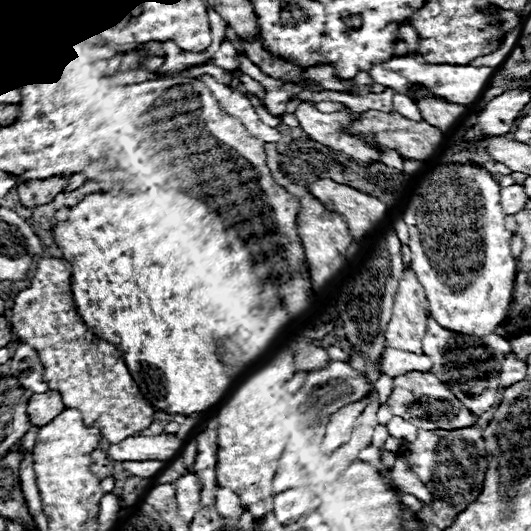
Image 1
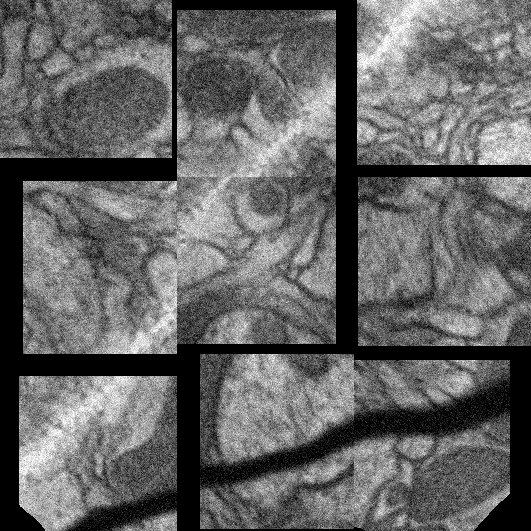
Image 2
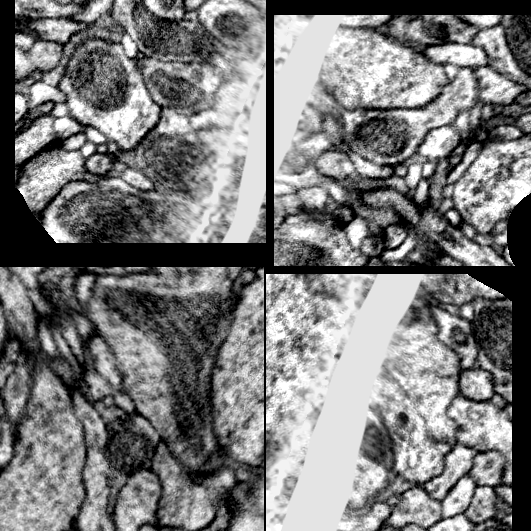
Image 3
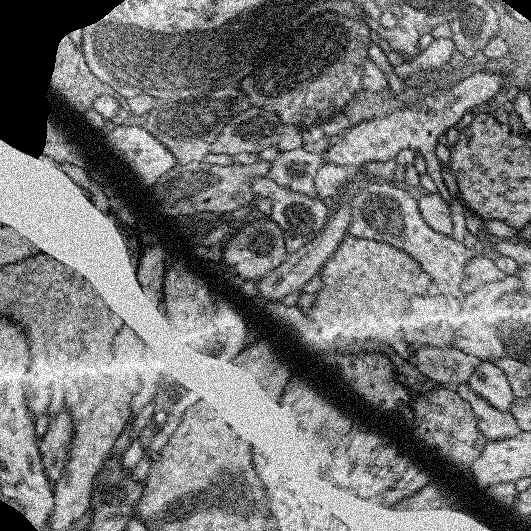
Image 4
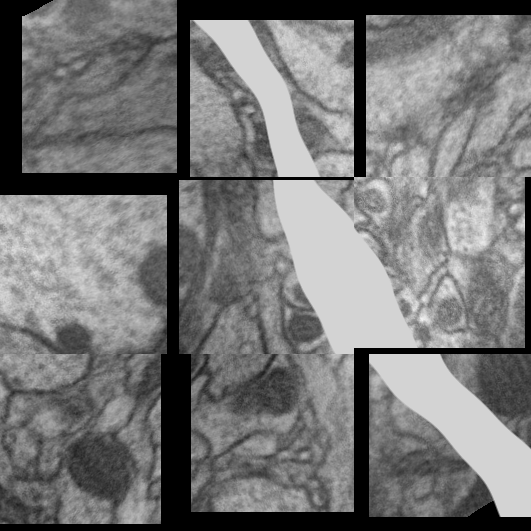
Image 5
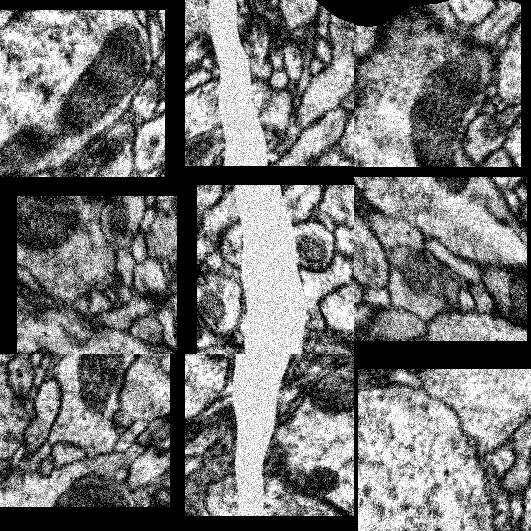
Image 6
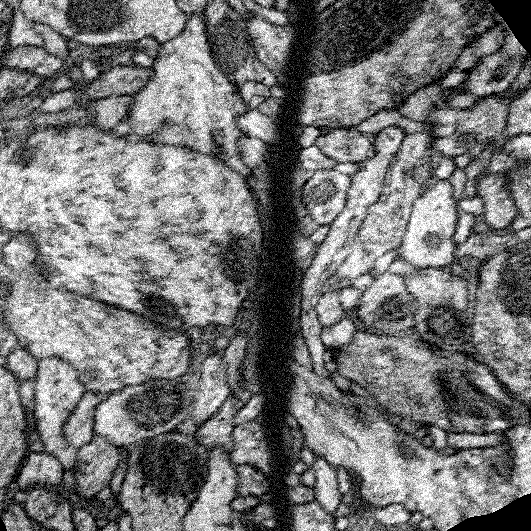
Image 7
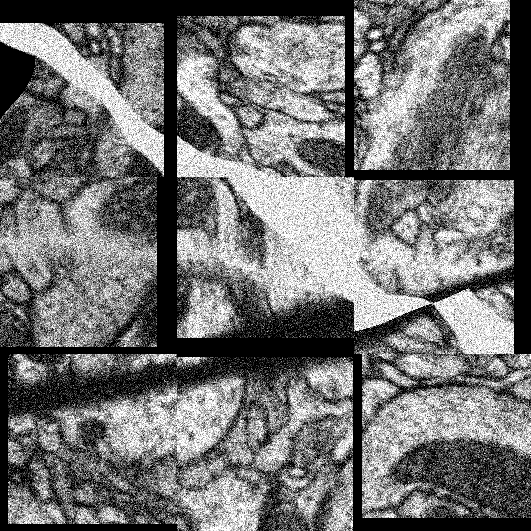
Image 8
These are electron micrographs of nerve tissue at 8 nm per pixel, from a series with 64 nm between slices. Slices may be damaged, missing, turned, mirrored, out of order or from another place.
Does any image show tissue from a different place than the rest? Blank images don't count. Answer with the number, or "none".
none

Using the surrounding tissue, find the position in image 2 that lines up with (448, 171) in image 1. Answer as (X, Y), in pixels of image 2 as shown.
(42, 136)

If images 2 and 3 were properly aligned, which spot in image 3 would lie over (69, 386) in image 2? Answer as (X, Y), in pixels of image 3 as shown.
(50, 389)

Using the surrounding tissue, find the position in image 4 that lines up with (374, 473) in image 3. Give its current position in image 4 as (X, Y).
(396, 393)

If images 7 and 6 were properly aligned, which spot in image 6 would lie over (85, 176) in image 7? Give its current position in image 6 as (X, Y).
(450, 480)

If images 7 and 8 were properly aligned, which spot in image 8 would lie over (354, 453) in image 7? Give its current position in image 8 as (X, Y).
(412, 93)

